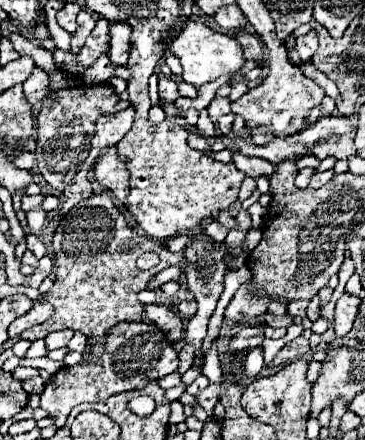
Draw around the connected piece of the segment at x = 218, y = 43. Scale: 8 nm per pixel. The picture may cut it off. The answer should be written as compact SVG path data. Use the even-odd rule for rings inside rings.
M188 22L184 26L184 30L170 42L170 52L182 60L182 68L184 68L182 78L184 78L184 82L194 84L194 86L214 82L224 74L226 76L240 74L240 70L246 62L244 52L240 48L240 42L236 42L234 36L212 30L202 22Z

